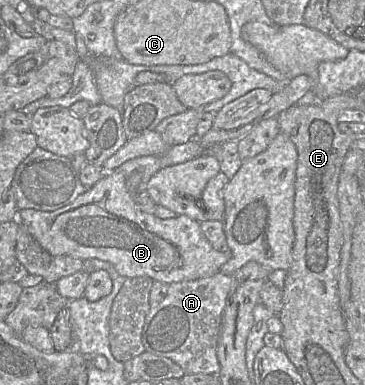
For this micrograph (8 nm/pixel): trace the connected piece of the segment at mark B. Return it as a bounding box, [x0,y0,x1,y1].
[16,170,231,284]

